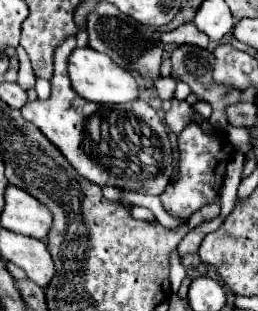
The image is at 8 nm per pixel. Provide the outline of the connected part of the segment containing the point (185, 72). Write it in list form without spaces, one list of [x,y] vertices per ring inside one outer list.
[[[178,45],[172,51],[172,77],[188,83],[198,97],[210,101],[210,105],[214,107],[210,123],[216,127],[226,127],[228,121],[224,109],[226,105],[240,101],[242,91],[228,89],[226,85],[216,85],[212,81],[212,61],[214,57],[208,49]]]

